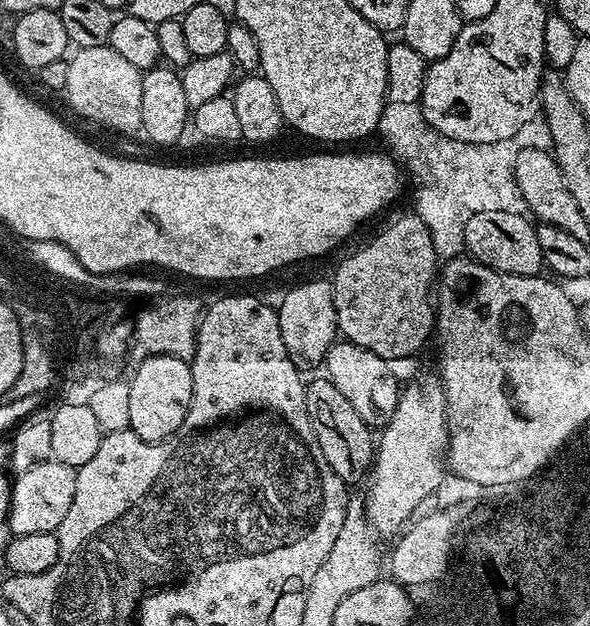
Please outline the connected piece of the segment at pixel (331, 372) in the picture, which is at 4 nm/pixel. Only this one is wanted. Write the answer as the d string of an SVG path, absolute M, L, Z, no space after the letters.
M348 342L334 343L333 348L325 355L324 375L343 393L343 398L351 402L351 407L363 418L370 429L381 430L395 412L402 389L397 386L397 376L392 372L390 361L363 350Z

